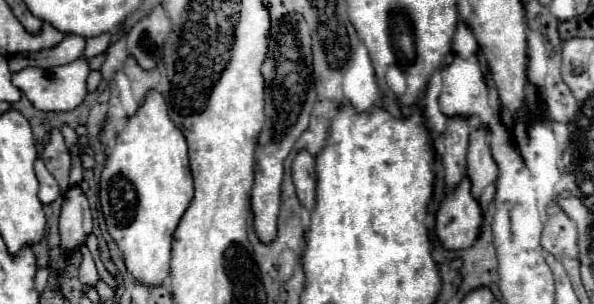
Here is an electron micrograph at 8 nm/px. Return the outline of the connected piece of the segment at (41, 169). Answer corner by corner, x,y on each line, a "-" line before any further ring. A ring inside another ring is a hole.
41,159
35,161
35,173
39,179
39,199
41,203
53,203
59,197
59,185
55,181
55,177
47,171
47,167
43,165

